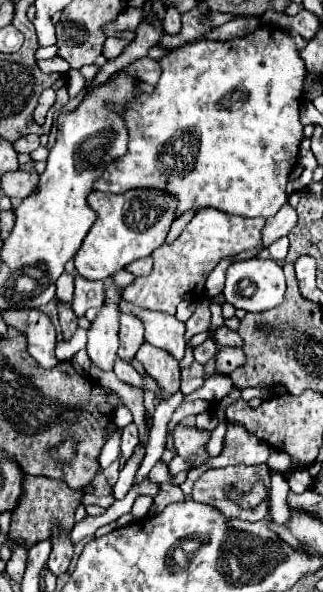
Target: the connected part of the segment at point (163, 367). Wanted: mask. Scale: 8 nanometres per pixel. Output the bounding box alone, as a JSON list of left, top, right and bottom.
[136,343,180,401]

